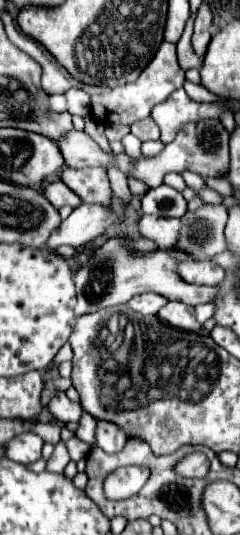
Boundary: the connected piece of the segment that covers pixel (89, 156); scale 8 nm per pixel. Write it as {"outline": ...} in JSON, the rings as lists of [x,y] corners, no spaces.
{"outline":[[[85,131],[65,133],[65,137],[61,137],[57,143],[67,167],[107,167],[111,161],[111,157],[107,157]]]}

